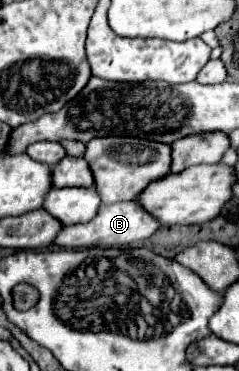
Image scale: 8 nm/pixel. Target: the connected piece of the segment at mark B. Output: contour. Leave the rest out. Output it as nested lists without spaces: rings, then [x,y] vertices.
[[[134,201],[126,203],[102,203],[98,209],[98,215],[82,225],[70,225],[62,227],[62,231],[56,235],[54,245],[66,247],[66,249],[86,249],[86,247],[128,247],[136,241],[148,239],[154,231],[158,231],[160,223],[146,215]]]

